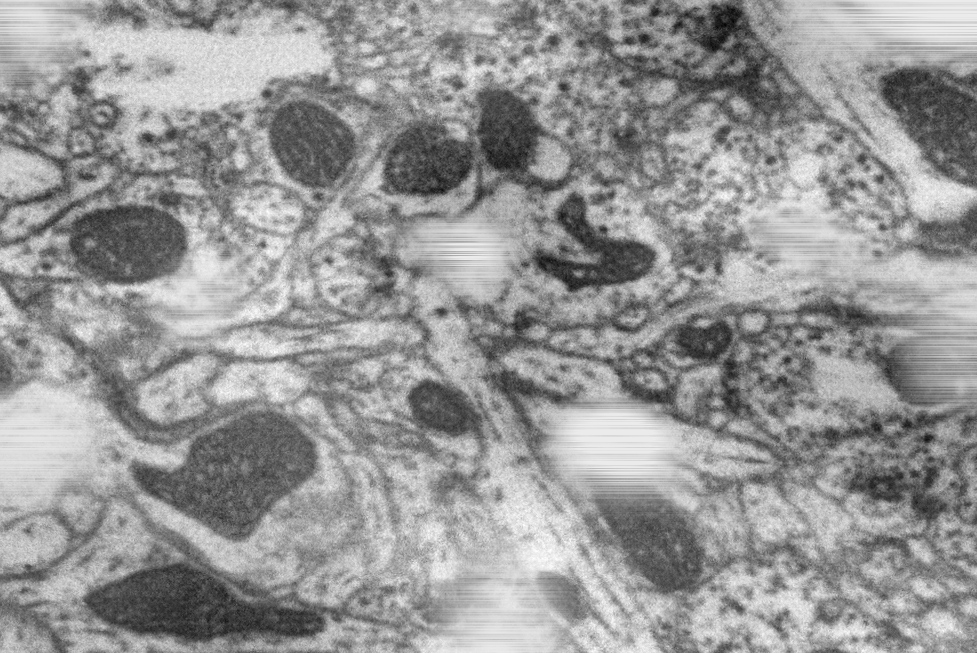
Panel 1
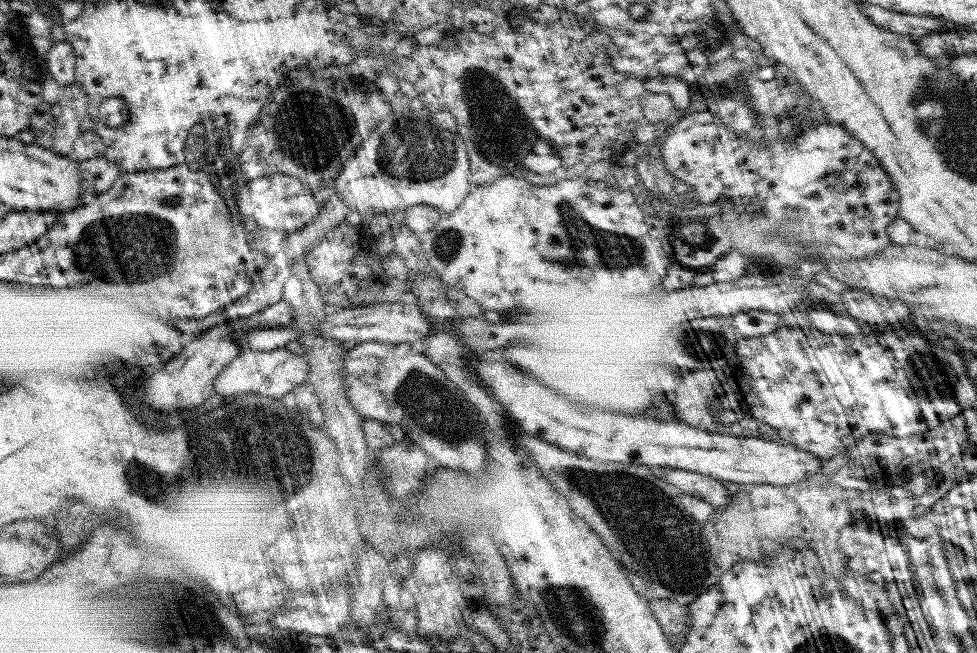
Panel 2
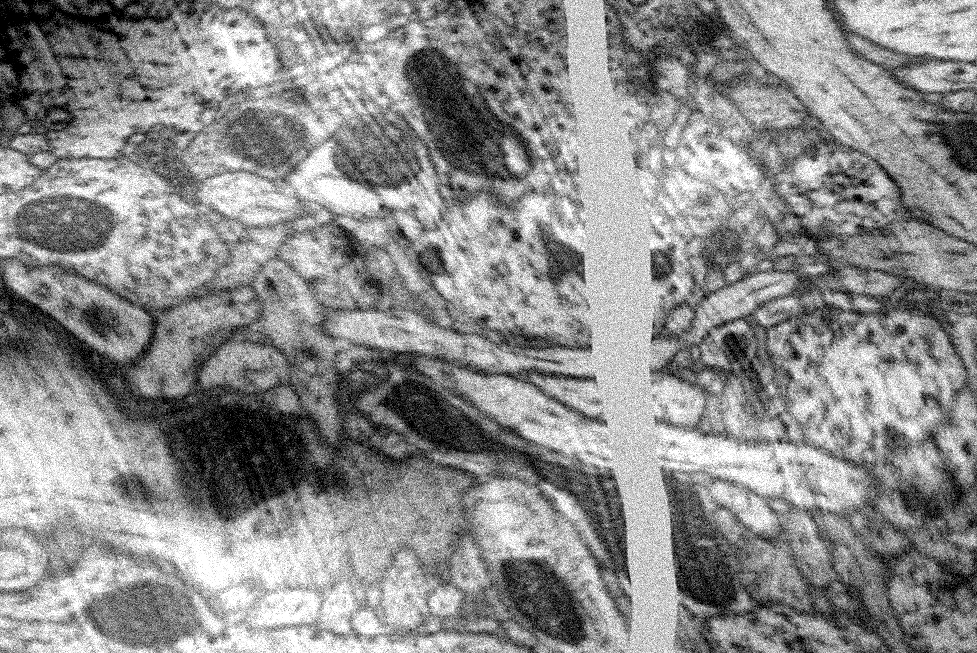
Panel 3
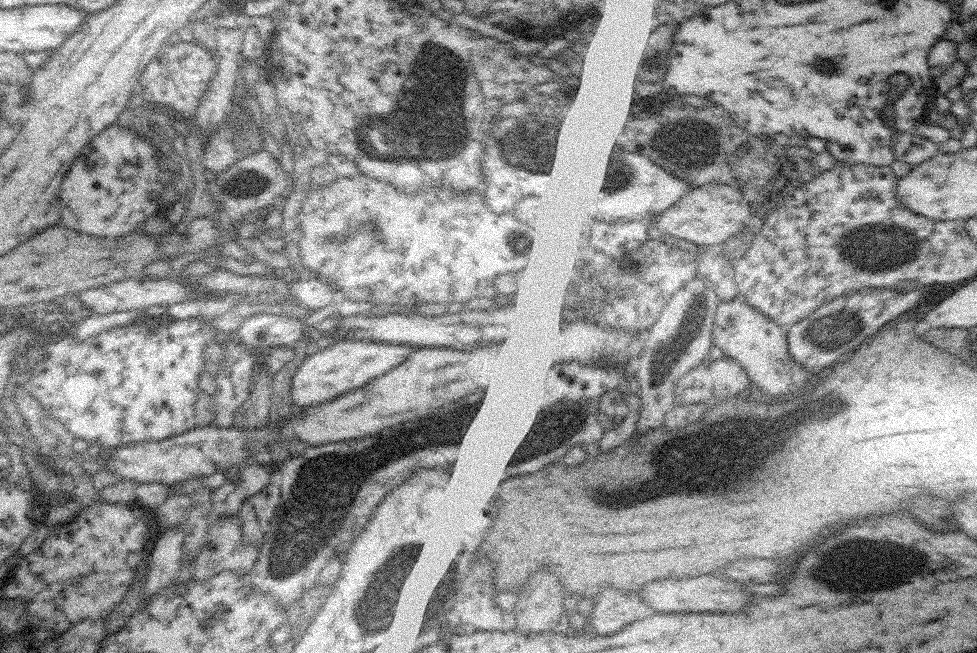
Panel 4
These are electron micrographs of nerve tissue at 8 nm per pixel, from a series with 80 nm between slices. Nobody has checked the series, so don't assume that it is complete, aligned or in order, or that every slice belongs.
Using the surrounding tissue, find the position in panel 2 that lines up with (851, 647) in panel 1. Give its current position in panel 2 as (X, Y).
(844, 630)

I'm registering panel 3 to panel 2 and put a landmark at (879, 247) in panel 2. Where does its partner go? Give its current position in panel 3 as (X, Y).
(887, 228)

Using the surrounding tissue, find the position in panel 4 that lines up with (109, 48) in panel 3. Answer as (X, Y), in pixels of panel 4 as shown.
(836, 33)

